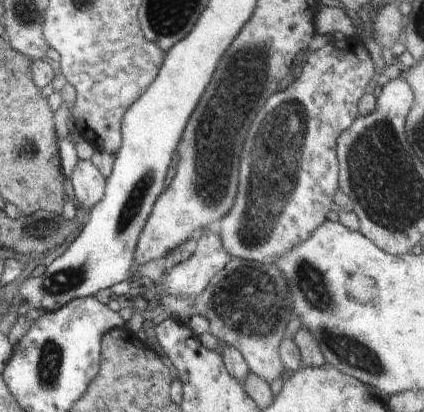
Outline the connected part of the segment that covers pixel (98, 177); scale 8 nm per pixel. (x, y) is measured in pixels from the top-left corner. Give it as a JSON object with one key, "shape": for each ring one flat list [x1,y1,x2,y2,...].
{"shape":[[79,159,77,165,71,170,69,179,74,198,82,202,80,207,84,210,90,210,103,199,105,178,89,160]]}

